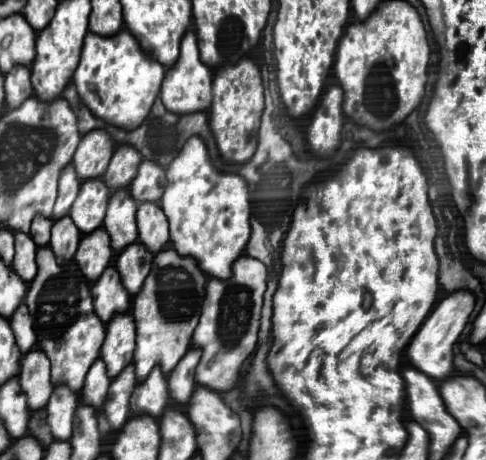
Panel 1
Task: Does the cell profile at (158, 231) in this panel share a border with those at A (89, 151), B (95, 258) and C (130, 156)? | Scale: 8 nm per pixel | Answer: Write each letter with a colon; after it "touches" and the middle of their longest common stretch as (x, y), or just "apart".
A: apart
B: apart
C: apart

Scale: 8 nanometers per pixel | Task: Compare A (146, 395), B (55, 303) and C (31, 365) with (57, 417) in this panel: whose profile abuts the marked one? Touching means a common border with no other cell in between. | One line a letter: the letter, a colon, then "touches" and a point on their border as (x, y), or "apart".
A: apart
B: touches (67, 387)
C: touches (49, 396)

